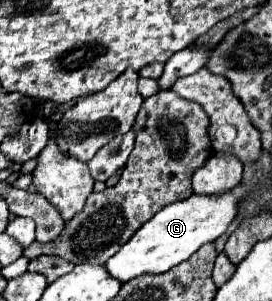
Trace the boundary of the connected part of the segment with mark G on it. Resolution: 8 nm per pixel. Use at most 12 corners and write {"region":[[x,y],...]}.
{"region":[[245,187],[163,207],[107,263],[165,273],[235,219]]}

